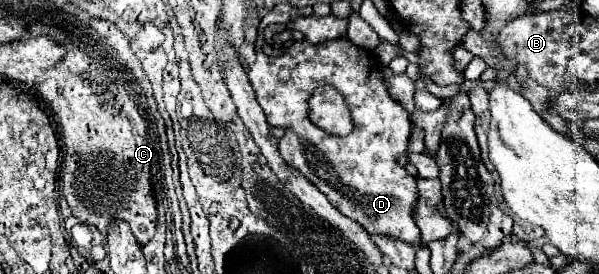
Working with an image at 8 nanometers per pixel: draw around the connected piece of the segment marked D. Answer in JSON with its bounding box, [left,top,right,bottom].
[248,38,420,244]

